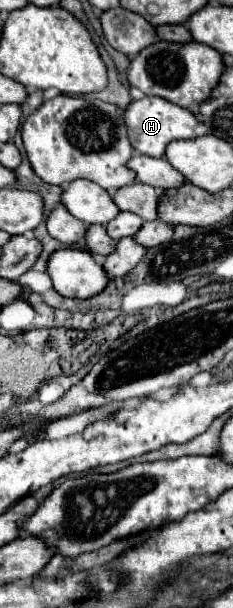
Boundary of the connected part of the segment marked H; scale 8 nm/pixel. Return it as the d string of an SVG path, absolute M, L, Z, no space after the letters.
M148 96L142 100L134 100L124 114L126 126L128 126L128 136L130 142L134 144L134 150L138 150L140 154L152 156L152 158L162 158L166 146L172 140L186 140L186 138L196 138L194 128L198 126L196 116L182 106L174 106L172 102L166 102L164 98L156 98L156 96Z

